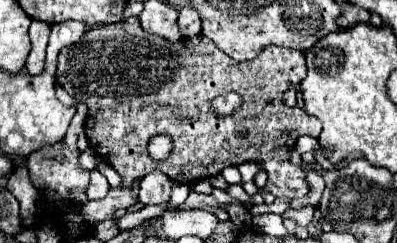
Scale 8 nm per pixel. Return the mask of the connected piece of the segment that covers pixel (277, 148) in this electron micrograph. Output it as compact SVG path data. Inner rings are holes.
M137 18L87 30L79 42L59 52L55 78L75 100L89 106L85 130L89 144L121 174L123 186L109 190L103 200L83 204L83 220L97 224L111 218L115 210L135 204L138 197L131 191L131 182L153 170L161 170L179 184L193 184L219 174L225 166L249 160L259 162L269 174L269 194L303 198L309 184L305 172L289 164L289 154L299 136L319 136L321 122L299 106L285 106L283 92L295 88L305 74L305 54L293 48L265 46L253 60L235 62L203 34L171 44L145 34ZM109 70L117 72L111 76ZM231 90L243 96L243 106L231 116L217 118L209 110L209 100ZM241 126L247 128L245 136L239 134ZM157 134L167 134L173 140L169 158L161 162L151 160L147 152L149 140Z

